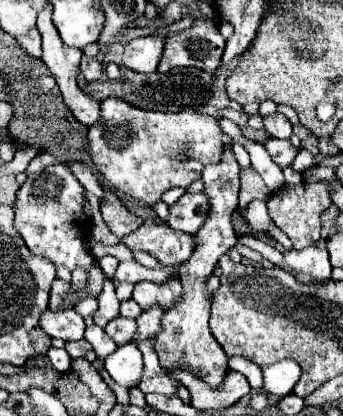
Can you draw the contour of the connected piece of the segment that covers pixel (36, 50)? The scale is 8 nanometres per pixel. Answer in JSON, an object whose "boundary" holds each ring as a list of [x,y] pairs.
{"boundary":[[[33,27],[33,31],[29,31],[27,35],[23,35],[21,39],[17,39],[17,43],[33,57],[41,57],[41,35],[39,31]]]}

